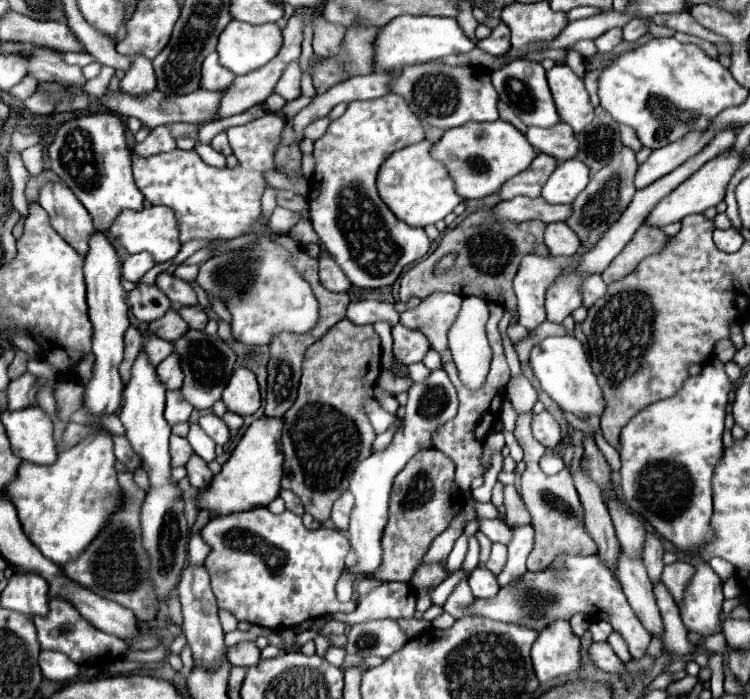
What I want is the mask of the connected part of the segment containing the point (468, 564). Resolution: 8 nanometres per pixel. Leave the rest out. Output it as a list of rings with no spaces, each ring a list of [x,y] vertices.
[[[472,536],[468,540],[468,552],[466,552],[466,558],[464,558],[464,568],[470,572],[472,568],[478,566],[478,554],[480,554],[480,548],[478,548],[478,540],[476,536]]]

